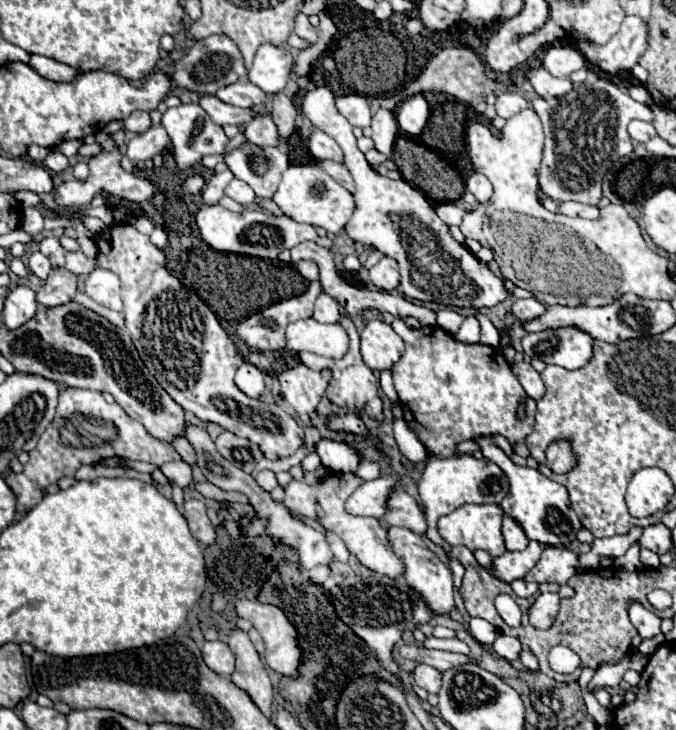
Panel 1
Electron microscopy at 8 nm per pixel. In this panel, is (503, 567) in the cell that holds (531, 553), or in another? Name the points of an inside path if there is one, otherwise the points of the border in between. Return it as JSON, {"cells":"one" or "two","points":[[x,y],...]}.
{"cells":"one","points":[[510,569]]}

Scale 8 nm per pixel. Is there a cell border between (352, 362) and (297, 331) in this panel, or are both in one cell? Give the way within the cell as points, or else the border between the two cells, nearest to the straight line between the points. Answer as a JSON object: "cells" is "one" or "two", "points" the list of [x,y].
{"cells":"two","points":[[295,355],[308,351],[321,357],[333,358],[334,360],[343,358],[348,353],[350,339],[344,328],[338,323]]}

